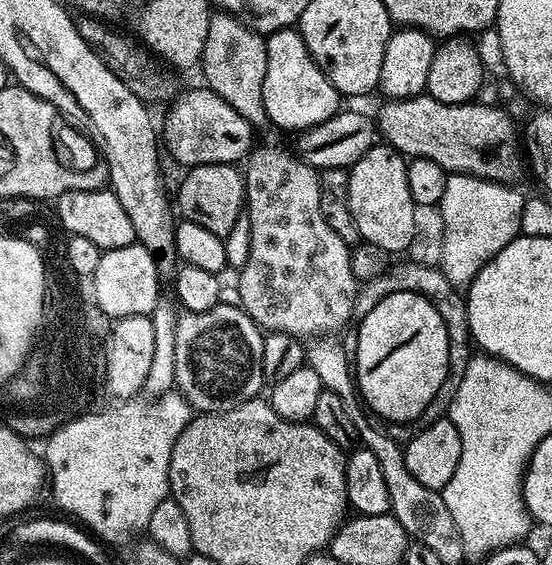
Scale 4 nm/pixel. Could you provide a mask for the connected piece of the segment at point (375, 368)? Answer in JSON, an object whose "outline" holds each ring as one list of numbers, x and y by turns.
{"outline":[[399,288,393,290,393,294,388,294,385,298,378,299,377,302,365,312,364,319,361,320,360,327,356,330,354,377,358,387,358,393,365,407,367,407,377,419,385,418,388,422,415,423,422,416,422,412,426,412,426,404,430,404,430,400,434,400,438,388,442,388,442,384,448,375,448,341,446,340,446,324,442,324,442,316,438,316,438,308,434,308,434,304,430,304,430,300,426,300,422,295,415,294,414,292,406,292]]}

